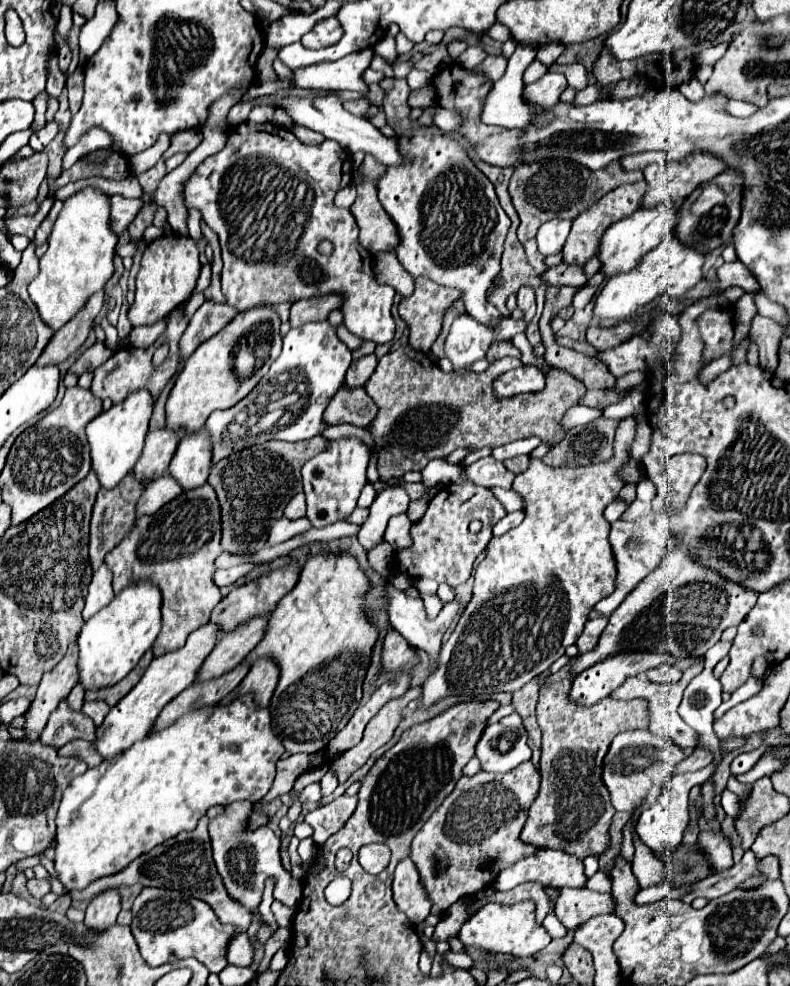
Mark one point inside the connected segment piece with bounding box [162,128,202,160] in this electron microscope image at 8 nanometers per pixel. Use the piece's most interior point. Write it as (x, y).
(185, 141)

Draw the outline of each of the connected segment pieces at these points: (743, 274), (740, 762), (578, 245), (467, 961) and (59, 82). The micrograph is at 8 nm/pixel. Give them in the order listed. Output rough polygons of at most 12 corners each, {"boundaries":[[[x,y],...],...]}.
{"boundaries":[[[740,260],[718,268],[720,284],[714,292],[740,286],[758,292],[758,280]],[[766,748],[744,752],[734,758],[732,774],[748,772]],[[646,182],[624,184],[572,222],[564,264],[584,266],[598,236],[634,210]],[[452,950],[446,960],[455,968],[467,970],[476,963],[465,953]],[[58,60],[50,64],[46,92],[54,98],[66,86]]]}

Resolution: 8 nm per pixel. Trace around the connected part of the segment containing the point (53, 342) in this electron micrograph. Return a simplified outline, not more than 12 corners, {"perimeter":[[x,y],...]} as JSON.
{"perimeter":[[104,292],[64,324],[48,342],[36,366],[68,360],[92,330],[104,306]]}

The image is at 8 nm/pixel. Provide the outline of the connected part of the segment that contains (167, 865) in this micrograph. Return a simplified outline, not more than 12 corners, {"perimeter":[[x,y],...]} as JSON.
{"perimeter":[[208,816],[98,878],[72,900],[108,888],[162,886],[212,906],[246,930],[252,916],[226,896],[212,860]]}

